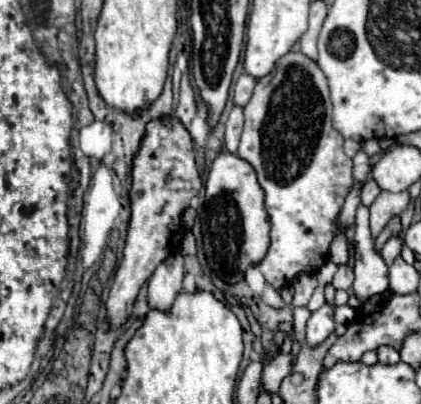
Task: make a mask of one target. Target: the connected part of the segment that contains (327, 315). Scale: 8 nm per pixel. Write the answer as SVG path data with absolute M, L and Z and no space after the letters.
M330 305L320 307L312 313L306 325L306 343L308 347L318 347L328 335L334 333L334 309Z

